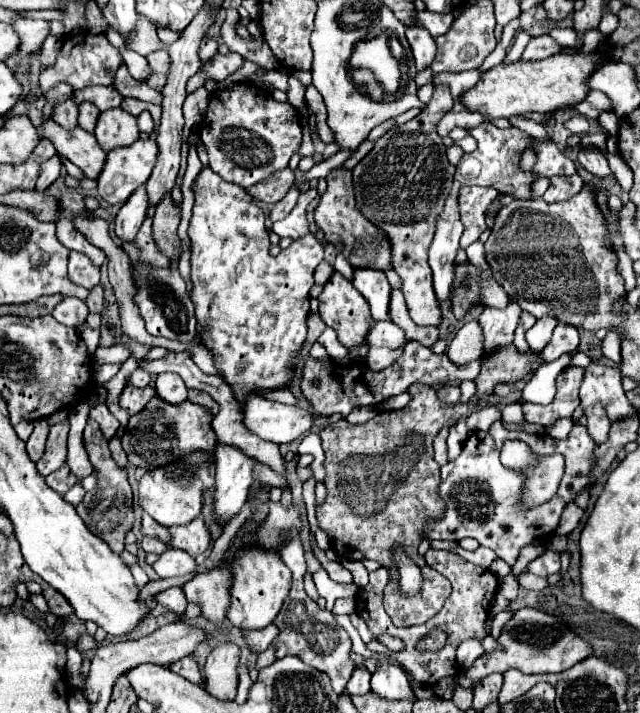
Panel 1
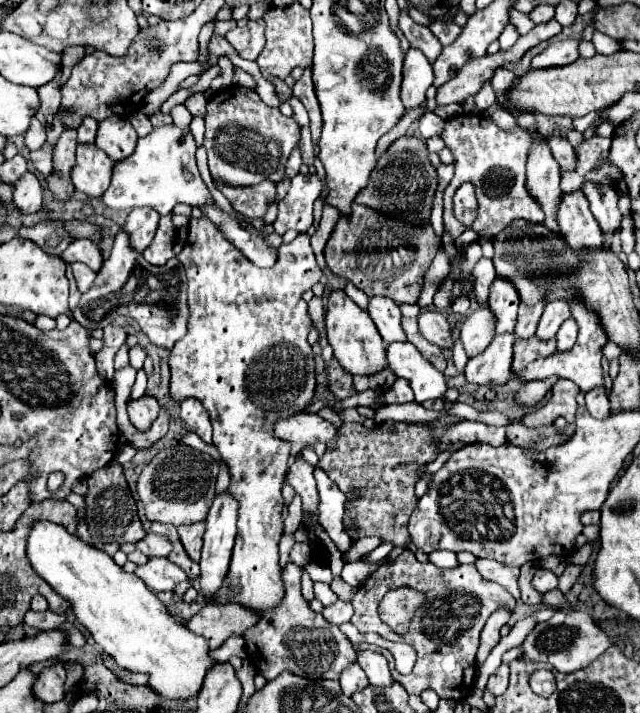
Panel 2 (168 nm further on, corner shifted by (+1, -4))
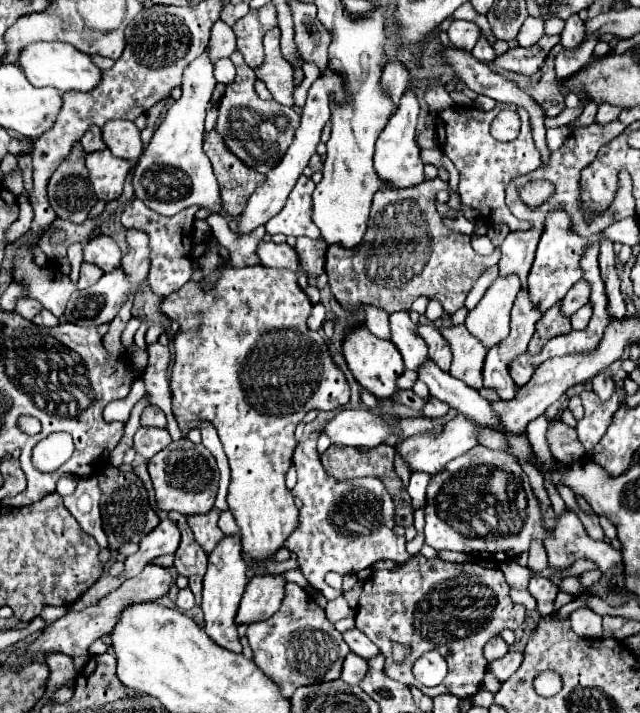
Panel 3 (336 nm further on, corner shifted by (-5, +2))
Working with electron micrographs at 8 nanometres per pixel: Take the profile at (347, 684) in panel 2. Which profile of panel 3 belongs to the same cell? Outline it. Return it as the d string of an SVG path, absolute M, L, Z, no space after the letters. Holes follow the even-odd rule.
M348 653L344 659L344 669L342 669L342 679L348 685L358 685L362 677L366 675L366 659L358 657L356 653Z

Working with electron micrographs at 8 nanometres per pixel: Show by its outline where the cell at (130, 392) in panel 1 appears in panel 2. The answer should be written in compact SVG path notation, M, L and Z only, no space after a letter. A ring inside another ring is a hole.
M142 395L140 399L128 401L128 415L130 415L130 421L136 429L150 429L158 411L160 411L160 405L158 405L156 397Z

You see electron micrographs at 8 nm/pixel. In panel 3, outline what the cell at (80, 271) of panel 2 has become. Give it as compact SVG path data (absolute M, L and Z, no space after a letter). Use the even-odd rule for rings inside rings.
M82 263L82 269L80 269L80 279L78 279L78 289L86 289L90 285L94 285L100 277L102 277L102 269L98 269L96 265L90 265L90 263Z

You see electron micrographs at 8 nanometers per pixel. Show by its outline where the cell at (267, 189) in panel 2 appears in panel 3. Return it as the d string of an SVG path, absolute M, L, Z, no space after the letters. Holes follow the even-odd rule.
M214 129L204 135L204 153L212 163L220 187L222 211L234 217L240 215L248 197L266 177L248 165L242 165L242 161L228 151L226 143Z

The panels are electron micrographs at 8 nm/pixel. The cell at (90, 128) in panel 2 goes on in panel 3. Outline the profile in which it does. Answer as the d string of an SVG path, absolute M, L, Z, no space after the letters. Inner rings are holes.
M98 127L86 131L86 135L82 137L82 147L86 153L94 153L94 151L102 151L106 145L102 141L102 133Z

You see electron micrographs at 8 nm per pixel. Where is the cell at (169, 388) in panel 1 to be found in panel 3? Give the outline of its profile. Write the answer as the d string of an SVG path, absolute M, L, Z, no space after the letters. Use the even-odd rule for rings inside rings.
M140 427L136 431L136 435L134 435L134 451L138 455L142 455L144 459L154 457L166 445L170 445L168 429L146 429L146 427Z

